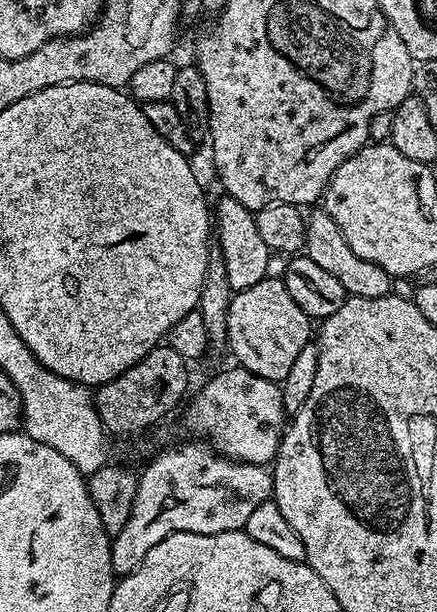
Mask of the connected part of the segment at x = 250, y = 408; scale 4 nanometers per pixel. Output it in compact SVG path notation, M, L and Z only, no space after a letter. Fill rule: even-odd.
M233 367L214 374L190 401L184 425L196 436L193 438L210 443L211 448L230 461L265 467L275 462L286 428L282 391L277 382L262 379L249 369Z

